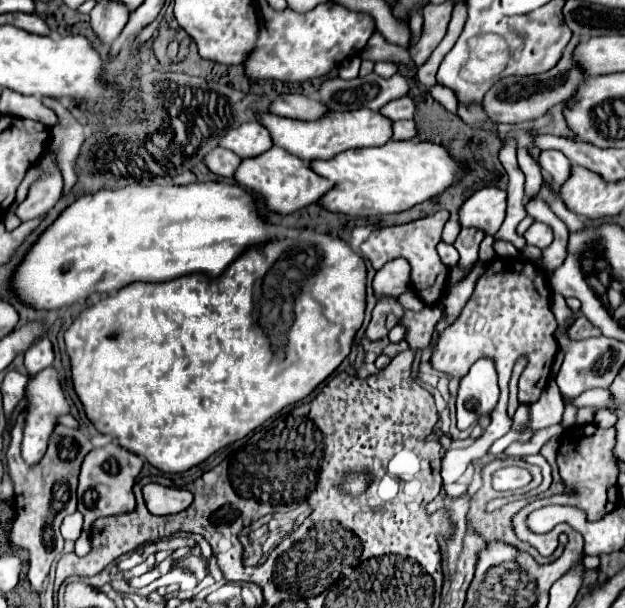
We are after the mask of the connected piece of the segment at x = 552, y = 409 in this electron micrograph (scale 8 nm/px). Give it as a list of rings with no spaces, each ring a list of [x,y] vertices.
[[[548,380],[542,396],[530,408],[532,408],[532,422],[530,422],[530,426],[534,430],[548,428],[548,426],[554,426],[554,424],[562,424],[564,402],[562,402],[560,390],[558,390],[554,380]]]

